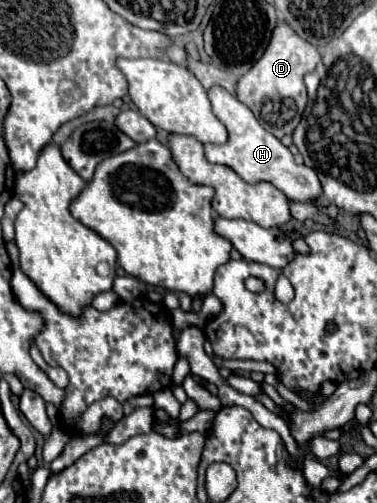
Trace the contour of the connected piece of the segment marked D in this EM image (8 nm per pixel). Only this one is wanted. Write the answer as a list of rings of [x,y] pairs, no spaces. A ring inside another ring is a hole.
[[[281,23],[279,27],[275,27],[271,43],[265,49],[263,57],[237,83],[237,97],[253,111],[259,125],[273,133],[277,139],[291,135],[299,125],[303,109],[307,105],[307,89],[303,85],[303,77],[307,73],[313,73],[319,61],[319,51],[311,43],[303,41],[291,27]]]

